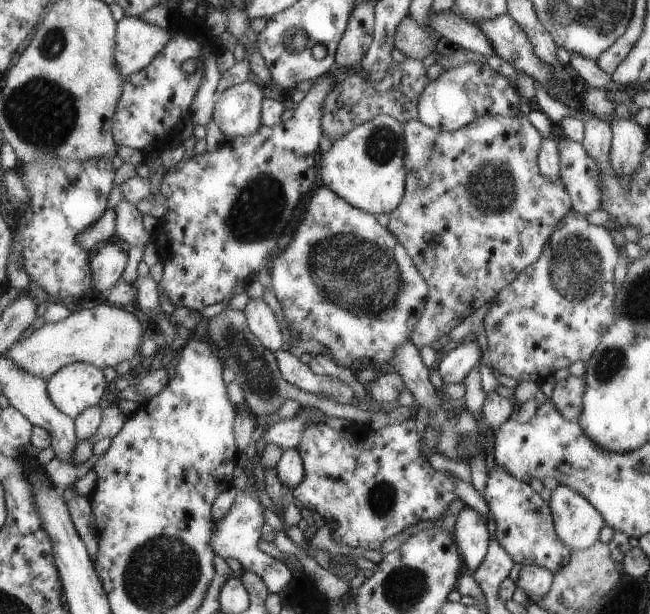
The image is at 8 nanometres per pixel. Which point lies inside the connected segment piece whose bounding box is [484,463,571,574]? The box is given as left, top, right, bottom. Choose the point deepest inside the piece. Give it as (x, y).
(524, 527)

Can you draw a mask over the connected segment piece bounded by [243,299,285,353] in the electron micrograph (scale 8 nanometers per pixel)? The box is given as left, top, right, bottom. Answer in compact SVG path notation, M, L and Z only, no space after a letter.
M249 299L243 311L251 334L272 353L279 350L285 339L281 335L271 308L263 302L263 299Z

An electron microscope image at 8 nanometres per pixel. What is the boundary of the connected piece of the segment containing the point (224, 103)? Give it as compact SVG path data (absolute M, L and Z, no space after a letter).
M248 79L226 88L212 106L212 119L226 138L246 137L259 128L259 104L263 94L257 81Z

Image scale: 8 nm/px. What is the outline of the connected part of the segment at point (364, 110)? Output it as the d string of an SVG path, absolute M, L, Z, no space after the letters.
M405 57L400 64L392 62L385 71L385 76L374 85L369 85L360 72L353 70L339 77L329 90L320 116L320 127L325 136L334 141L353 127L371 120L377 115L387 115L405 124L409 119L417 119L417 101L420 92L429 82L425 76L425 68L421 61Z

